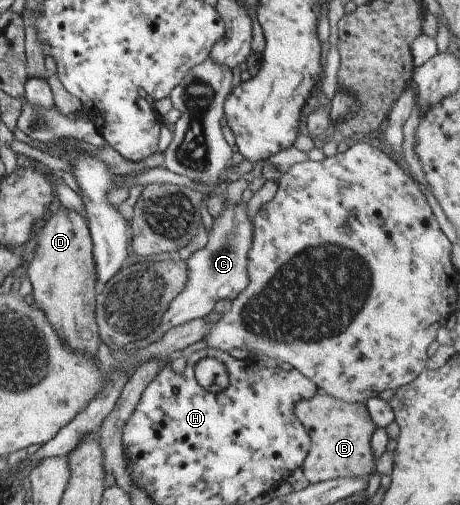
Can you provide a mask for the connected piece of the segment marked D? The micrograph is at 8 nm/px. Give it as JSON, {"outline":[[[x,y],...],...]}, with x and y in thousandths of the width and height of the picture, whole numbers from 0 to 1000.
{"outline":[[[126,402],[100,426],[59,547],[76,606],[113,644],[124,669],[154,695],[211,701],[217,671],[207,644],[209,535],[189,438]]]}

